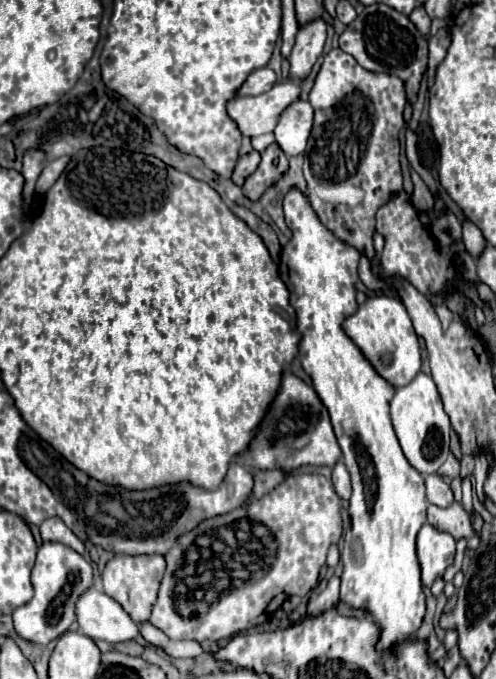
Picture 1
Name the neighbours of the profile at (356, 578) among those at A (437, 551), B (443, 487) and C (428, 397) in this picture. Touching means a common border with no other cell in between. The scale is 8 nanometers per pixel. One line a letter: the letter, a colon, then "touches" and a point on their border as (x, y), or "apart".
A: touches (417, 556)
B: touches (425, 492)
C: touches (398, 441)

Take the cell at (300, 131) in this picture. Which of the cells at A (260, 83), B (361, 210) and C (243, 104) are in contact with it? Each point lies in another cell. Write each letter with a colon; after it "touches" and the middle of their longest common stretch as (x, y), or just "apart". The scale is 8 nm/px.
A: apart
B: touches (312, 125)
C: touches (282, 111)

